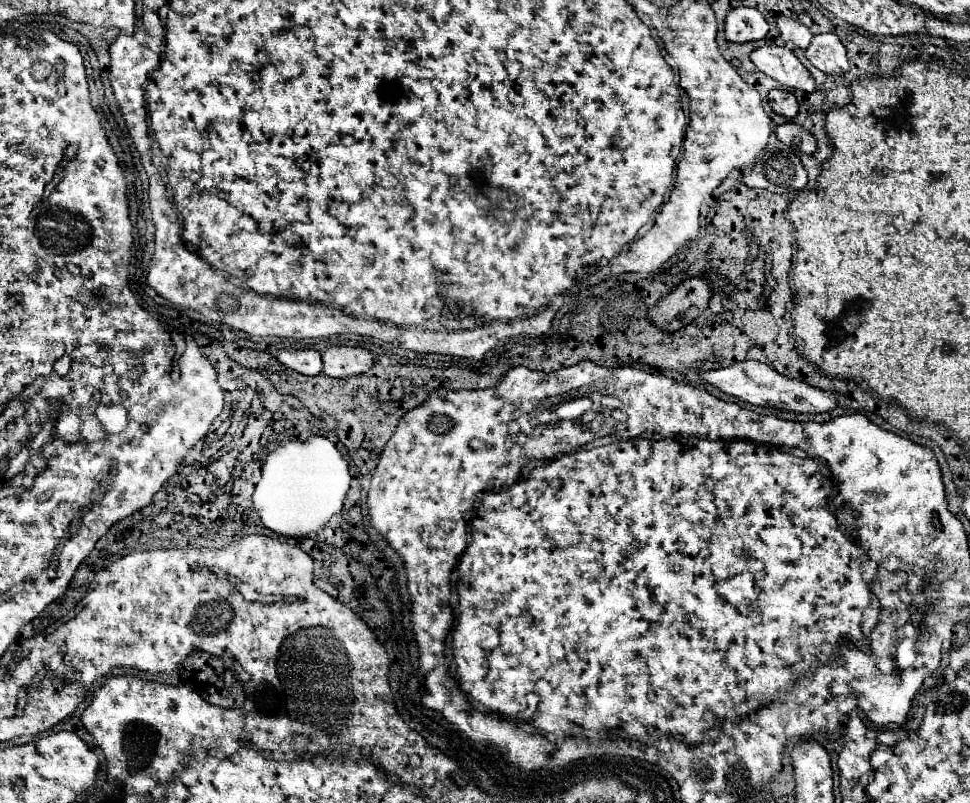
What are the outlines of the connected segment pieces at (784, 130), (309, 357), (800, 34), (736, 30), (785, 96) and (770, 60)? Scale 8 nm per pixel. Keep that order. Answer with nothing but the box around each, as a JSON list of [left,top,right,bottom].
[[775,122,817,154],[277,350,321,376],[777,16,813,48],[725,6,769,44],[769,90,797,118],[751,44,817,92]]

